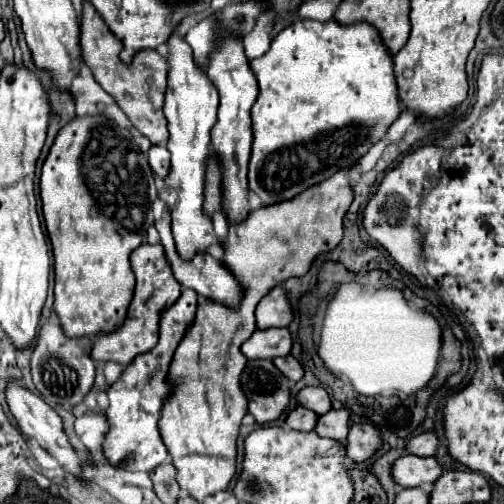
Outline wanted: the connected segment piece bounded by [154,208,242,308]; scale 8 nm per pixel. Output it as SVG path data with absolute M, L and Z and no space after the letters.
M164 208L162 212L162 218L156 220L156 230L160 234L160 240L162 240L162 246L164 246L164 254L168 258L168 264L176 276L176 280L184 286L184 288L190 288L194 290L196 294L204 296L204 298L210 298L210 300L216 300L216 302L222 302L222 304L228 304L228 306L236 306L240 304L240 296L242 296L242 288L240 288L240 282L234 280L232 274L228 274L228 270L224 268L222 262L214 260L210 254L206 252L200 252L196 254L194 258L190 260L184 260L180 258L180 254L176 252L176 244L174 244L174 238L172 238L172 230L170 230L170 210Z

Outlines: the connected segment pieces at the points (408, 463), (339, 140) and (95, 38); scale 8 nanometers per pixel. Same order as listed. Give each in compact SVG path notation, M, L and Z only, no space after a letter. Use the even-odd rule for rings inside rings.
M404 454L394 460L390 476L402 488L430 486L442 474L440 464L432 456Z
M294 20L274 40L270 50L250 60L252 72L258 80L258 98L252 106L252 152L248 168L248 184L262 202L276 204L290 200L306 188L322 182L360 160L376 142L384 138L392 122L402 112L398 96L392 54L384 46L380 32L368 24L338 24L336 20Z
M84 2L84 14L80 24L80 46L84 62L96 76L96 82L118 102L118 106L128 116L132 126L152 144L164 144L168 140L166 120L162 114L166 72L168 72L166 58L160 56L156 50L140 50L130 64L124 64L120 60L120 50L122 50L120 40L108 30L104 20L88 2Z

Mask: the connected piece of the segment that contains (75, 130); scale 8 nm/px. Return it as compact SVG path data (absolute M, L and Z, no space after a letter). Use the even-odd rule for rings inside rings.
M96 114L96 116L76 116L74 120L70 120L56 136L48 158L44 160L42 166L42 176L40 176L40 198L42 198L42 214L46 220L46 228L48 228L48 236L52 242L52 250L54 250L54 270L56 270L56 286L54 286L54 310L60 318L60 324L66 332L66 336L76 338L76 336L98 336L104 332L112 332L116 330L124 318L126 318L126 310L130 306L132 294L134 294L134 272L130 268L130 254L142 244L142 236L146 232L148 226L154 224L154 214L152 214L152 204L158 198L156 188L154 188L154 174L148 166L148 156L138 148L138 144L134 142L134 136L128 128L120 128L112 118L104 116L104 114Z

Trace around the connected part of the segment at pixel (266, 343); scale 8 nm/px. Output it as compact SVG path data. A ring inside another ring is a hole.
M288 328L256 330L242 344L242 352L246 358L264 358L264 360L272 360L276 356L288 356L290 348L292 348L292 338Z

